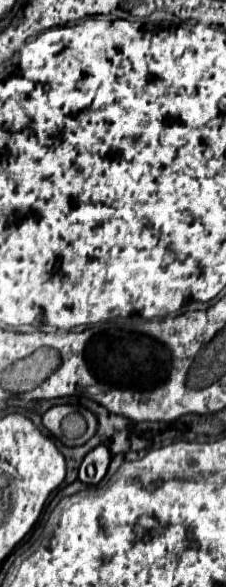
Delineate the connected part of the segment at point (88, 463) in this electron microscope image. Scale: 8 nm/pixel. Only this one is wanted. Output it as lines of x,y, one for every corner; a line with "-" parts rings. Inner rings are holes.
105,445
95,447
85,455
79,467
79,479
87,485
97,485
105,477
109,463
111,463
111,451

